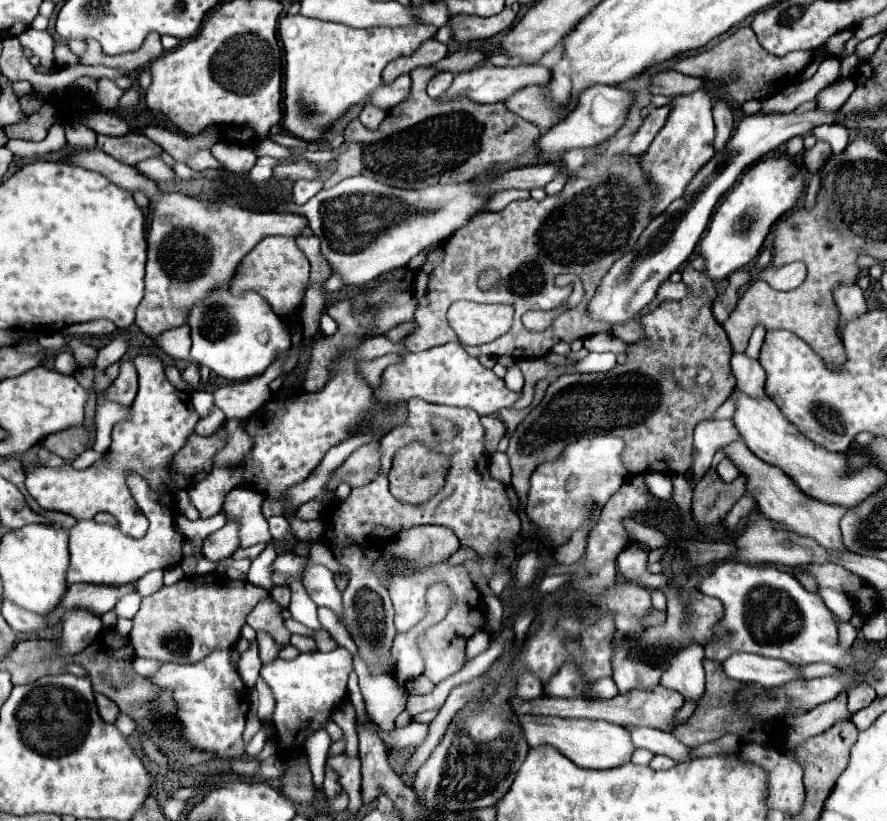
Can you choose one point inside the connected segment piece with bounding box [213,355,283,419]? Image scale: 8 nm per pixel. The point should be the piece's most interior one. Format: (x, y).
(240, 399)

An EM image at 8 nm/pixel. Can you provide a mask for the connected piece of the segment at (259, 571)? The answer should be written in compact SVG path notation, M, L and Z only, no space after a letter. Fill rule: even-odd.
M267 545L267 549L253 561L253 565L251 565L249 573L247 573L247 581L271 591L273 583L271 583L271 569L269 567L275 561L277 555L279 555L277 547L275 545Z

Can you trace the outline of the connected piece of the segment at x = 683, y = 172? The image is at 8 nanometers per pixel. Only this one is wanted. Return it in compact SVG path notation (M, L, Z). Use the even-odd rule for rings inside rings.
M699 87L693 93L677 95L671 101L673 109L667 117L667 123L653 139L649 151L643 155L643 169L647 171L649 179L657 185L657 205L653 207L653 215L663 213L669 203L679 199L689 183L691 177L713 157L713 137L715 137L715 125L711 115L711 95L705 91L705 87Z

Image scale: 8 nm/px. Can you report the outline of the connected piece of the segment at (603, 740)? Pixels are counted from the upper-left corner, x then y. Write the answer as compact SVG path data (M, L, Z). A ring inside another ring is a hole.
M523 715L521 725L525 731L525 739L529 747L537 745L553 745L559 749L565 757L569 757L575 765L583 769L615 769L621 765L627 765L631 761L631 755L635 751L635 745L631 741L631 733L625 727L607 723L607 721L591 721L591 719L561 719L561 717L533 717Z

